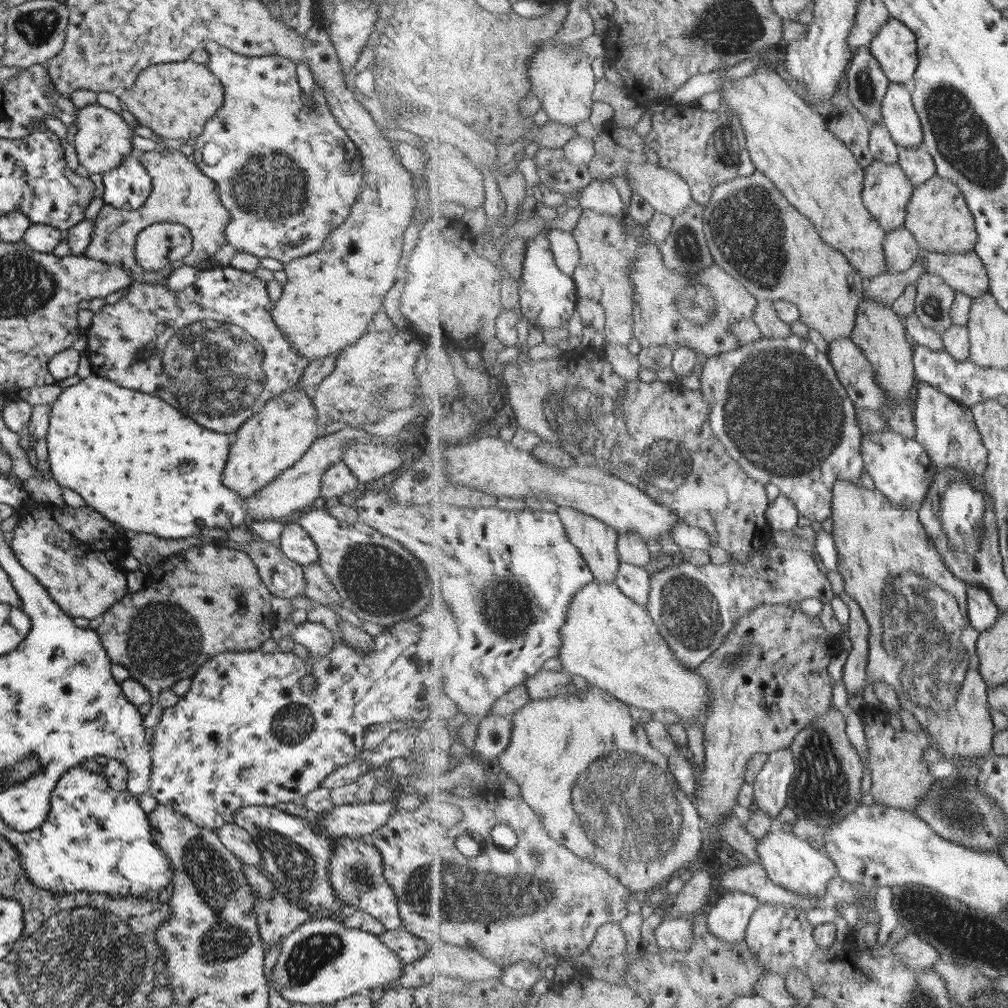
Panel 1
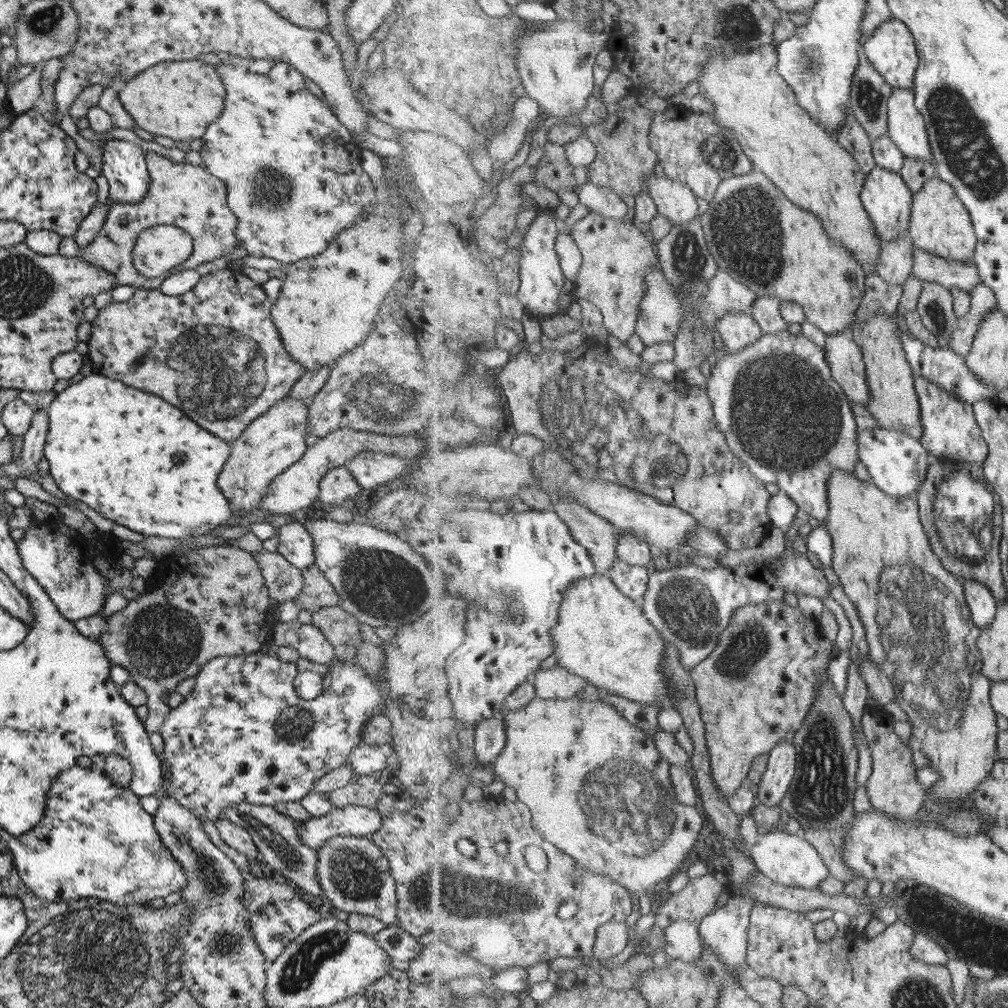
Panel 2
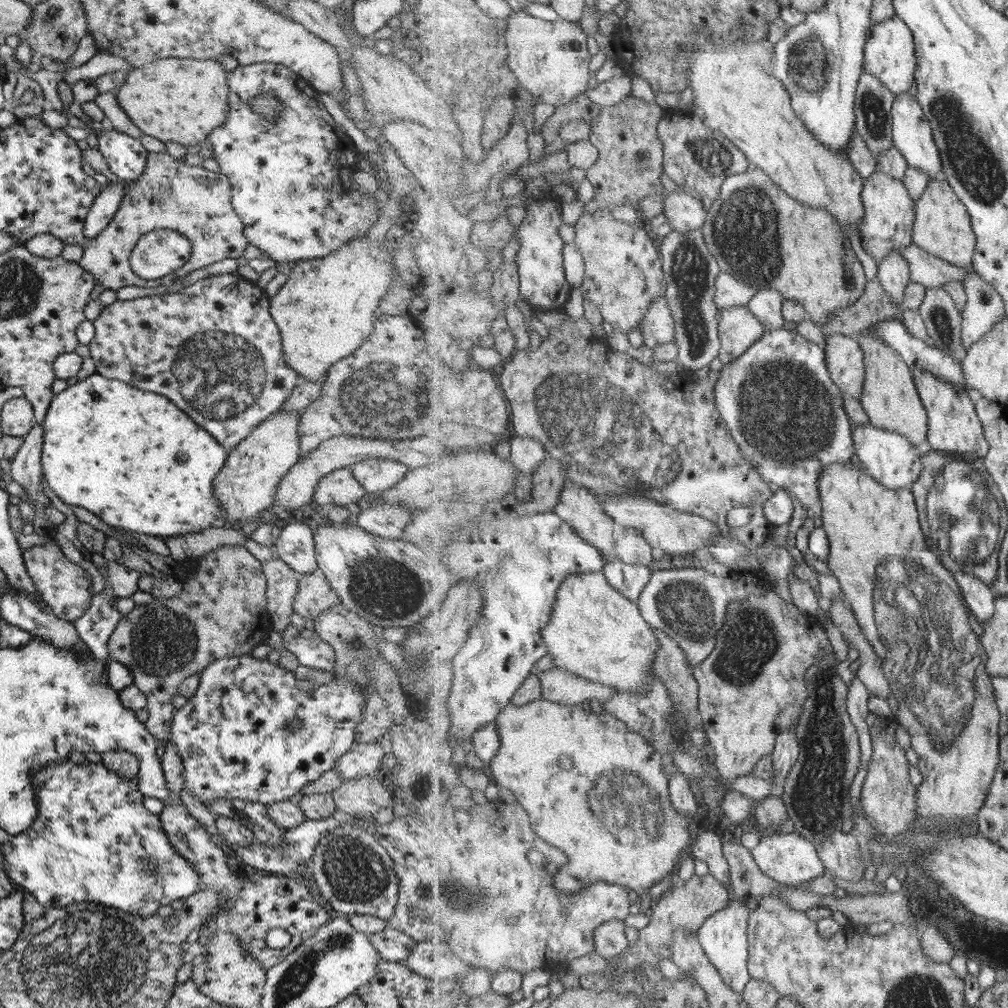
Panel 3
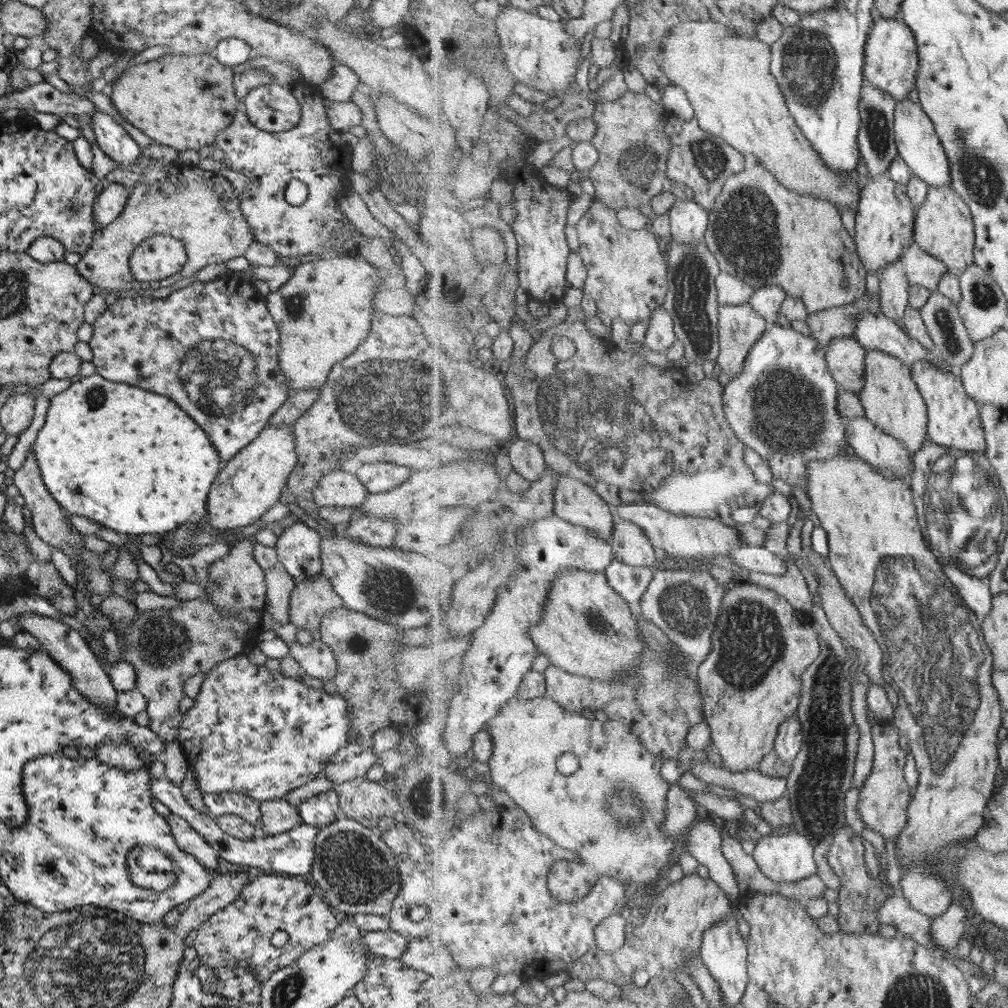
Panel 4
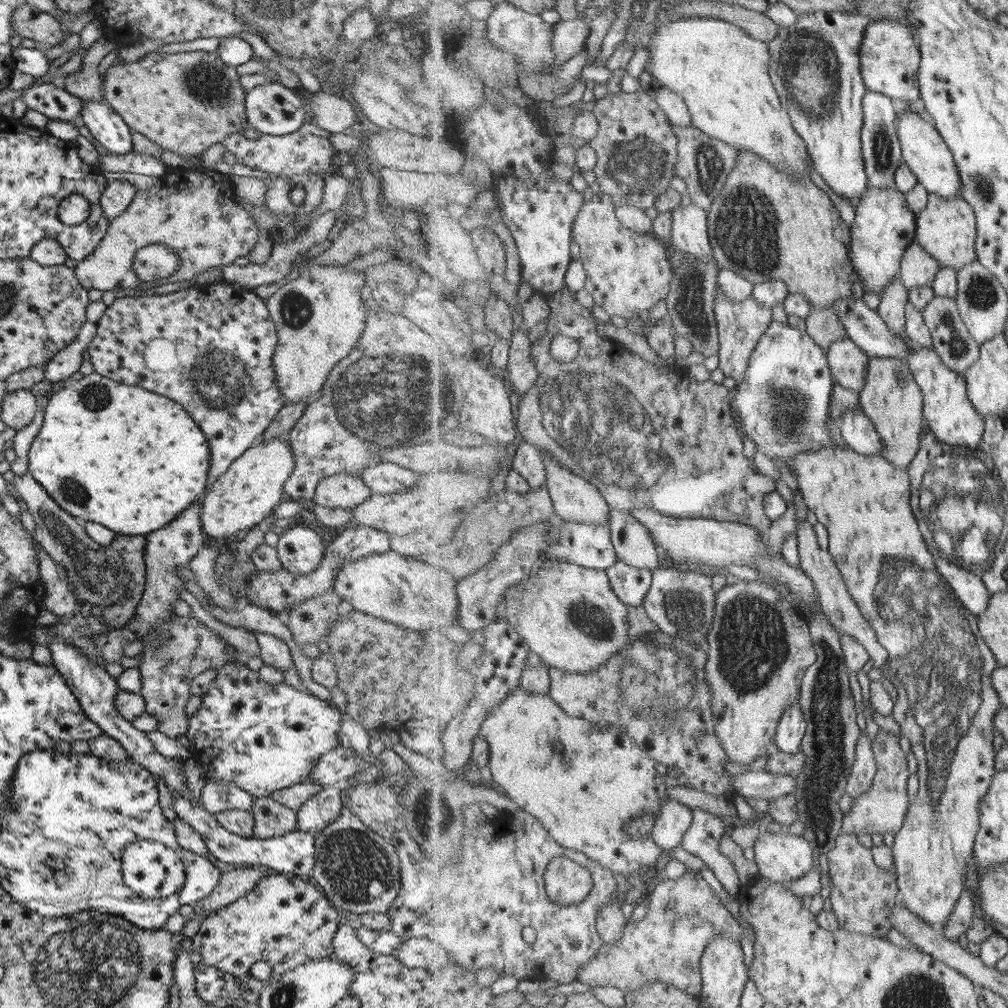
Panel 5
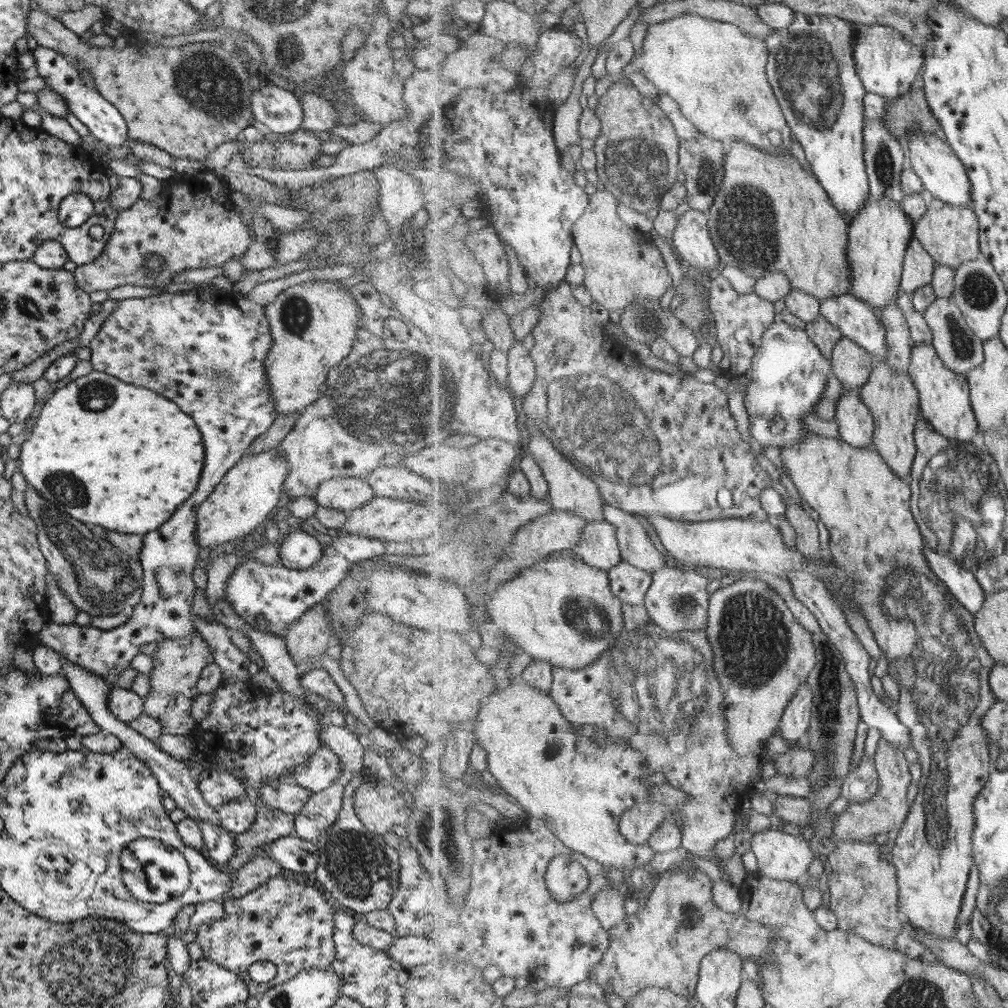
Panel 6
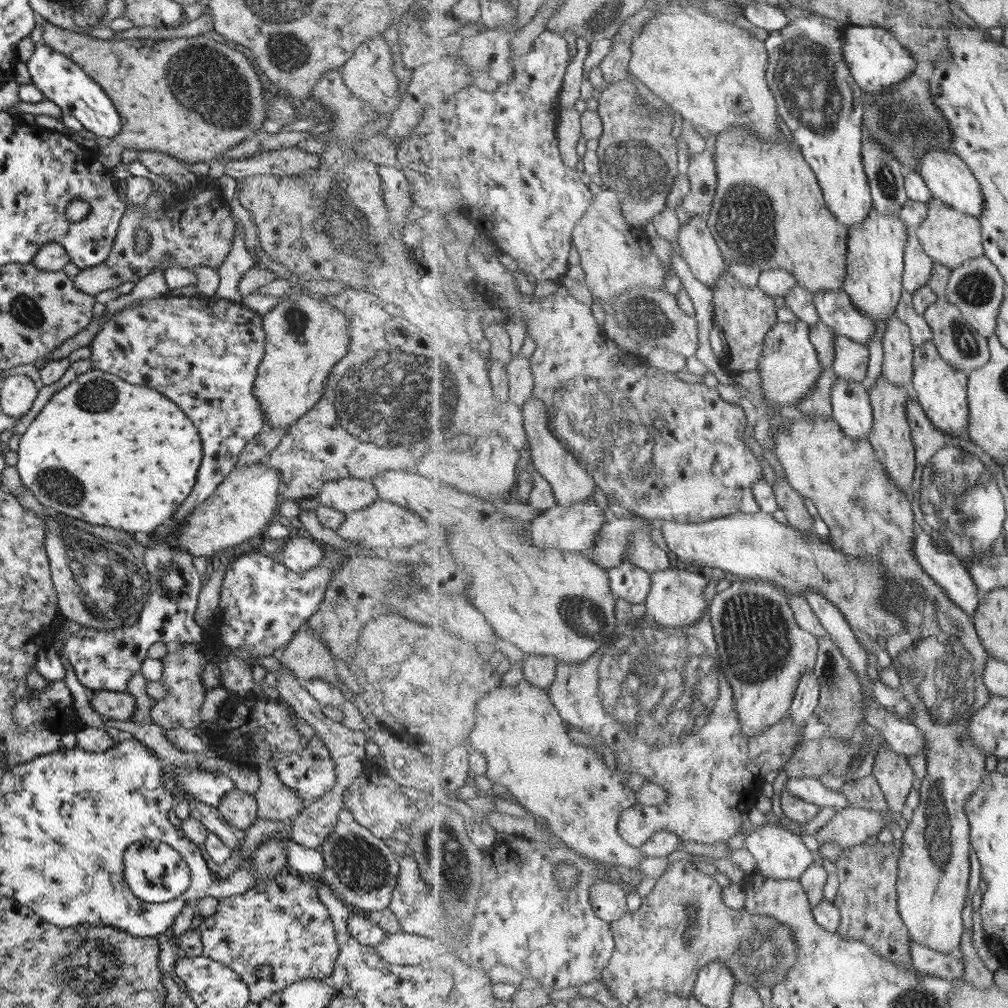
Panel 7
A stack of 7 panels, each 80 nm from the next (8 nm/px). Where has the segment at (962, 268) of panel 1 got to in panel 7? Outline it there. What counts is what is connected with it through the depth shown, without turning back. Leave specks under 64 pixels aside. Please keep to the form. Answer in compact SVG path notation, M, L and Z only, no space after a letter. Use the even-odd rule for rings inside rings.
M915 230L909 233L904 258L904 290L914 293L929 284L935 262L924 250Z

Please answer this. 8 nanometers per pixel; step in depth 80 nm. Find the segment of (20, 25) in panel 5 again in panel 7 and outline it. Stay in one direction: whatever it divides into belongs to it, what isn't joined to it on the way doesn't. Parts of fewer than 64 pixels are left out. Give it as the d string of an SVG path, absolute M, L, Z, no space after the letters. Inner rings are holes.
M46 20L43 21L43 32L41 38L45 45L50 46L54 51L59 51L63 56L70 58L77 66L80 66L89 77L95 79L96 83L103 89L103 92L109 97L112 105L115 107L117 114L120 118L120 129L113 138L104 146L99 146L96 149L97 160L105 165L107 168L112 168L119 161L119 154L123 150L156 150L163 152L169 156L178 159L180 162L193 164L194 162L207 162L209 164L217 160L222 152L226 151L229 147L251 137L252 135L259 135L262 131L261 126L264 121L264 102L261 95L259 81L250 63L243 57L239 51L227 47L226 44L217 42L209 36L197 35L193 37L180 37L167 40L151 40L151 39L122 39L117 41L108 41L107 39L98 39L90 37L88 34L83 35L75 32L69 32L64 28L53 26Z

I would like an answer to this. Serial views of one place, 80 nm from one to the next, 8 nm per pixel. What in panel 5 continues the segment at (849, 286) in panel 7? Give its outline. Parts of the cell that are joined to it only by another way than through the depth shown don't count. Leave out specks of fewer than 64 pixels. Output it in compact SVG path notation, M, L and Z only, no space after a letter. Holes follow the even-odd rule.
M870 186L864 197L856 202L855 211L856 217L851 226L853 267L861 275L865 289L882 297L887 285L891 285L891 281L900 274L907 248L915 242L918 216L909 207L906 193L890 186Z

